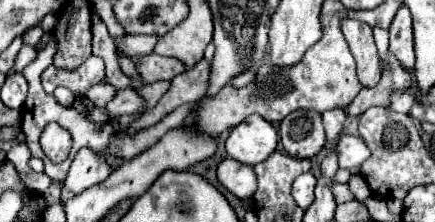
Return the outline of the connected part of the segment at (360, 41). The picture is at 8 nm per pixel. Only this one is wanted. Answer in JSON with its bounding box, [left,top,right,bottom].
[340,18,380,86]

